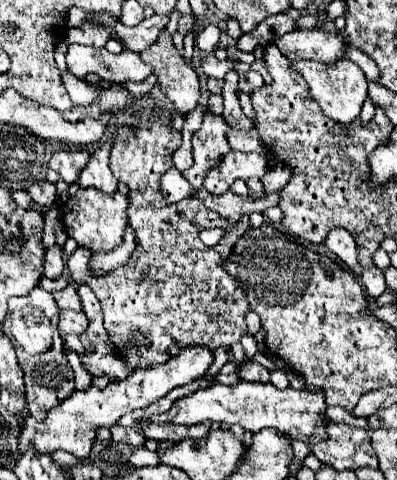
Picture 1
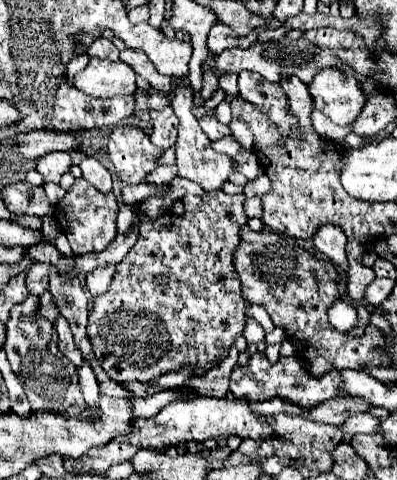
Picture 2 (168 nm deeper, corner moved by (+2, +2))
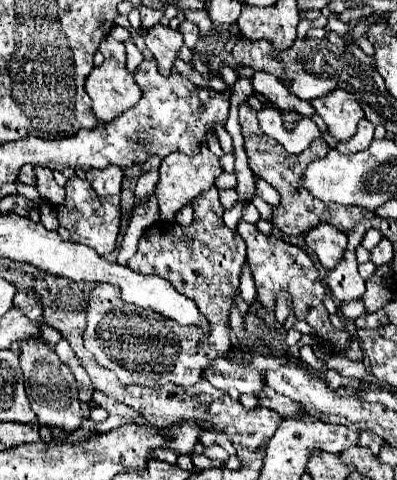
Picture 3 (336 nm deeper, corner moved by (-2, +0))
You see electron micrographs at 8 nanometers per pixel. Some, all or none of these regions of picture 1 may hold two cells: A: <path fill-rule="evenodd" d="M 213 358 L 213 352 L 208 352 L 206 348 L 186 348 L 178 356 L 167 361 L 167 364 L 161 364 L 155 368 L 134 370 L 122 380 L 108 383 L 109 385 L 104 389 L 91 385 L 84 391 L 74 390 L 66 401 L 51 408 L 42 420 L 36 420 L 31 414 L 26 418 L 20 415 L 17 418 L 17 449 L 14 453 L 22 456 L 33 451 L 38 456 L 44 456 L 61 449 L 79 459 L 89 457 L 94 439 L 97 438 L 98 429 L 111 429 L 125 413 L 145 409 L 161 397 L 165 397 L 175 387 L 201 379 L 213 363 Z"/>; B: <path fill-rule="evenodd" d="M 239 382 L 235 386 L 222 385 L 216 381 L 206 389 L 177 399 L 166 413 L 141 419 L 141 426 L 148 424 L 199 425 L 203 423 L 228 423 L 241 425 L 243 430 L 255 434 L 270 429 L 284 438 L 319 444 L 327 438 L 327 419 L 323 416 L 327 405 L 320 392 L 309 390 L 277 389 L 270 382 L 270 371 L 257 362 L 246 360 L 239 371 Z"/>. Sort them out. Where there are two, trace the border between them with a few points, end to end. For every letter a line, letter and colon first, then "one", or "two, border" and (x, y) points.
A: one
B: two, border (240, 380), (255, 382), (269, 382)

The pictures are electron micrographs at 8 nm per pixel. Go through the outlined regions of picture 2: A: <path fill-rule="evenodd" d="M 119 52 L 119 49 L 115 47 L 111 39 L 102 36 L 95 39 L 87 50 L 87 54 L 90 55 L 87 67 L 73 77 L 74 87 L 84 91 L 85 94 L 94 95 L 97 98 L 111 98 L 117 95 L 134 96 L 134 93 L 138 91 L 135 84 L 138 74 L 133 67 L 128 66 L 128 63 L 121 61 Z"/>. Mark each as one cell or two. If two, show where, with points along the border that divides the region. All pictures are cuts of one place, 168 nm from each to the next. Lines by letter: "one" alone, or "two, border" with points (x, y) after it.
A: two, border (90, 56), (104, 57), (110, 60), (119, 59)

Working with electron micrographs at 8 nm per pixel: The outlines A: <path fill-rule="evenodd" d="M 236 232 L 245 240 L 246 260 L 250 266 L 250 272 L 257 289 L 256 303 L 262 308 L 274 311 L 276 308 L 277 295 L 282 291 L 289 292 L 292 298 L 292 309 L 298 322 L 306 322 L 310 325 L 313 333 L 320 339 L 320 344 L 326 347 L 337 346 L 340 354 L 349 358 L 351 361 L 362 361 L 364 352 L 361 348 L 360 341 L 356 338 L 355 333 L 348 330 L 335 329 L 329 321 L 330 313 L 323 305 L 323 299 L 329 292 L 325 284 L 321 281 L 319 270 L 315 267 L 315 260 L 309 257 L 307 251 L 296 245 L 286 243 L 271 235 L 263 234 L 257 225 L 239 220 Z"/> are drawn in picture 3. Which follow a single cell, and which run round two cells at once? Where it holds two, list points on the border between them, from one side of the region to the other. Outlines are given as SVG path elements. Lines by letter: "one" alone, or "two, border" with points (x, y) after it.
A: one

